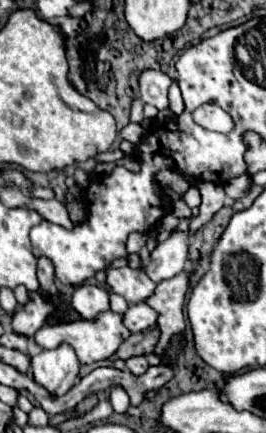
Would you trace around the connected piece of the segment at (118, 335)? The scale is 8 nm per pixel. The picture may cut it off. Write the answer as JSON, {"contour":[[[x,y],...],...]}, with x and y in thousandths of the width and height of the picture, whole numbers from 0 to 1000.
{"contour":[[[387,721],[372,725],[372,734],[357,744],[342,739],[289,739],[289,744],[229,744],[229,748],[199,748],[199,753],[162,753],[124,781],[154,804],[214,804],[229,794],[259,794],[282,804],[305,841],[350,841],[372,831],[402,831],[410,822],[425,822],[447,804],[447,794],[492,776],[492,767],[477,767],[477,753],[462,748],[462,730],[440,721]]]}

